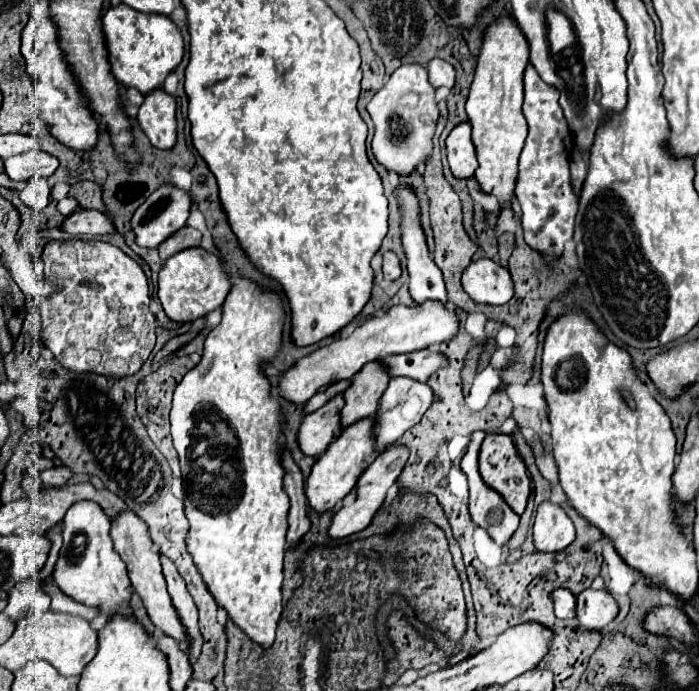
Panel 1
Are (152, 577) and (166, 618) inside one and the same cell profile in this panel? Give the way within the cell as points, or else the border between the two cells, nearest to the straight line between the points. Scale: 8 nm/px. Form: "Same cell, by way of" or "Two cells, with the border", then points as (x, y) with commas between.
Same cell, by way of (152, 595)

